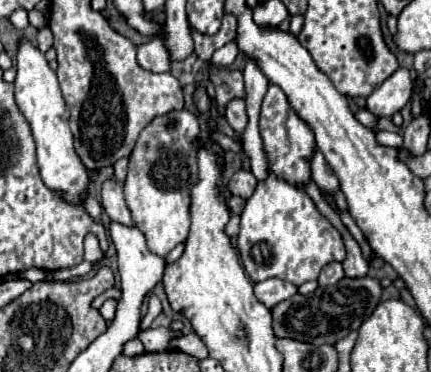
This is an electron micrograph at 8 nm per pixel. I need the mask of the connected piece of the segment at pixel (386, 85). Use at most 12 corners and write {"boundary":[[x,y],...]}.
{"boundary":[[397,69],[367,97],[375,117],[393,117],[407,105],[411,73]]}

